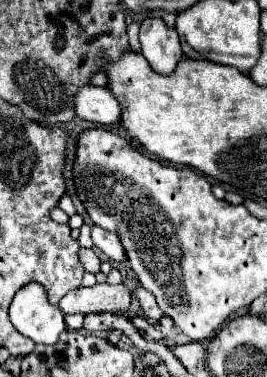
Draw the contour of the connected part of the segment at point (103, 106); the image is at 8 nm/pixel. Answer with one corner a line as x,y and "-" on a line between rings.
83,87
73,99
75,115
97,125
115,125
119,121
119,103
105,87

